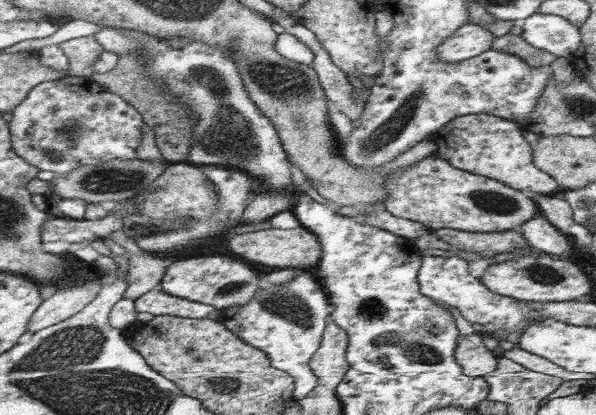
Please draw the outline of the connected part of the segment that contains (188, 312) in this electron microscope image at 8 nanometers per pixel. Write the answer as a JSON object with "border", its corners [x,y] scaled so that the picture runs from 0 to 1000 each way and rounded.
{"border":[[[253,699],[228,718],[225,740],[228,752],[250,752],[258,761],[284,759],[326,769],[344,766],[362,747],[359,737],[287,713],[270,699]]]}

